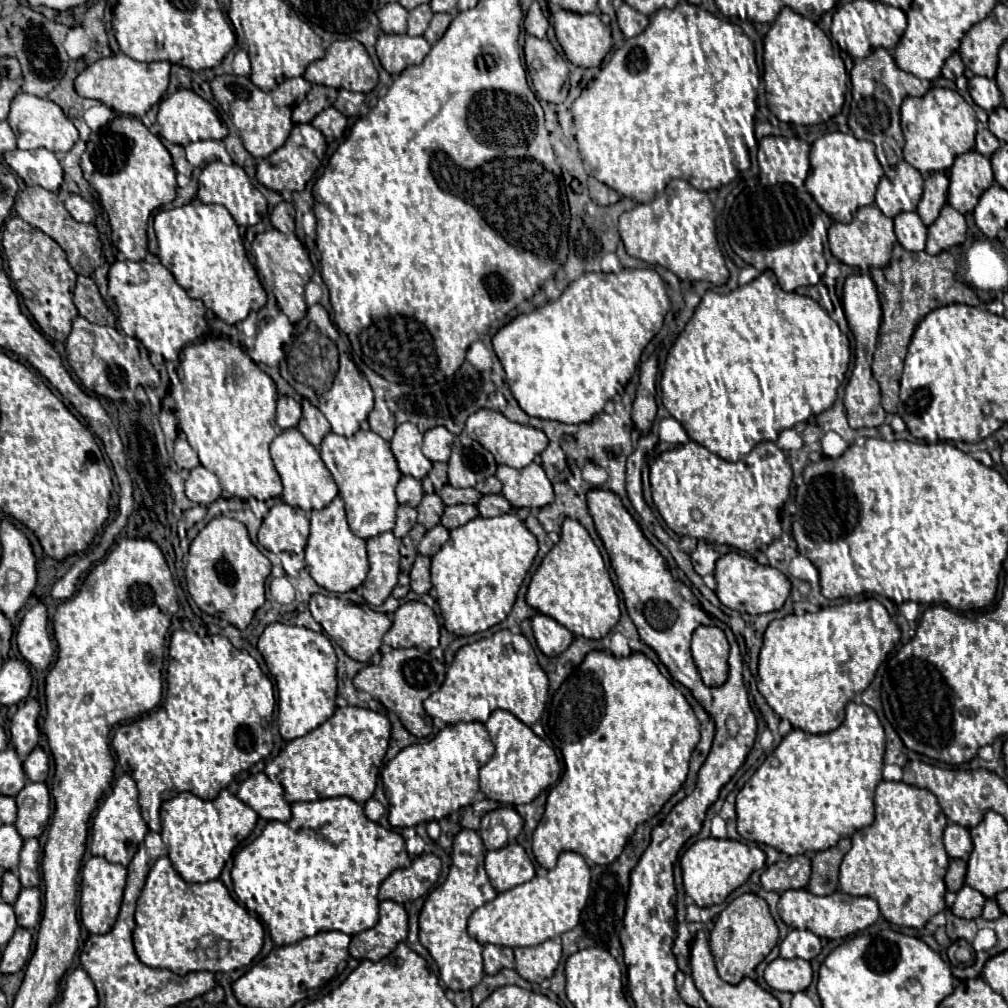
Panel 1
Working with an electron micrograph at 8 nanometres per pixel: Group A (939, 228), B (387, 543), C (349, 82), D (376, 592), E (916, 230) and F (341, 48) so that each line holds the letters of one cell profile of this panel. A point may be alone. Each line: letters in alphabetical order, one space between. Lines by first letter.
A
B D
C F
E

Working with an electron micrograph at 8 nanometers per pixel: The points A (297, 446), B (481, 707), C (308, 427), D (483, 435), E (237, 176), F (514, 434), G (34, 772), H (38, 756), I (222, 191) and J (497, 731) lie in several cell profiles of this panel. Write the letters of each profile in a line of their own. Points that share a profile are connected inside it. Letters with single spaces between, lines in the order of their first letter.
A
B
C
D F
E I
G H
J

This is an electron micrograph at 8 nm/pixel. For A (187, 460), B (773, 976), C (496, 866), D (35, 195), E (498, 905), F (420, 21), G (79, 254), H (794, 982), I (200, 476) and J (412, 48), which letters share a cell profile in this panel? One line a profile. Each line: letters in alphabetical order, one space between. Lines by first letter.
A
B H
C
D G
E
F
I
J

